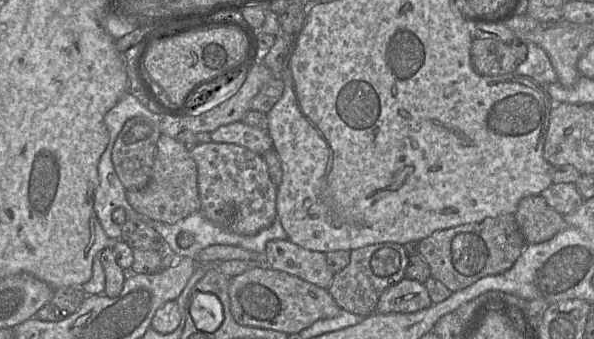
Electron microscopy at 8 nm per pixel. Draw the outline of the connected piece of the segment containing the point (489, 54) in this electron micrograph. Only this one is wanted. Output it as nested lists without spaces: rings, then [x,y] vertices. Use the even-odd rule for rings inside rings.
[[[474,38],[470,57],[474,71],[484,76],[514,73],[520,63],[508,43],[491,38]]]

